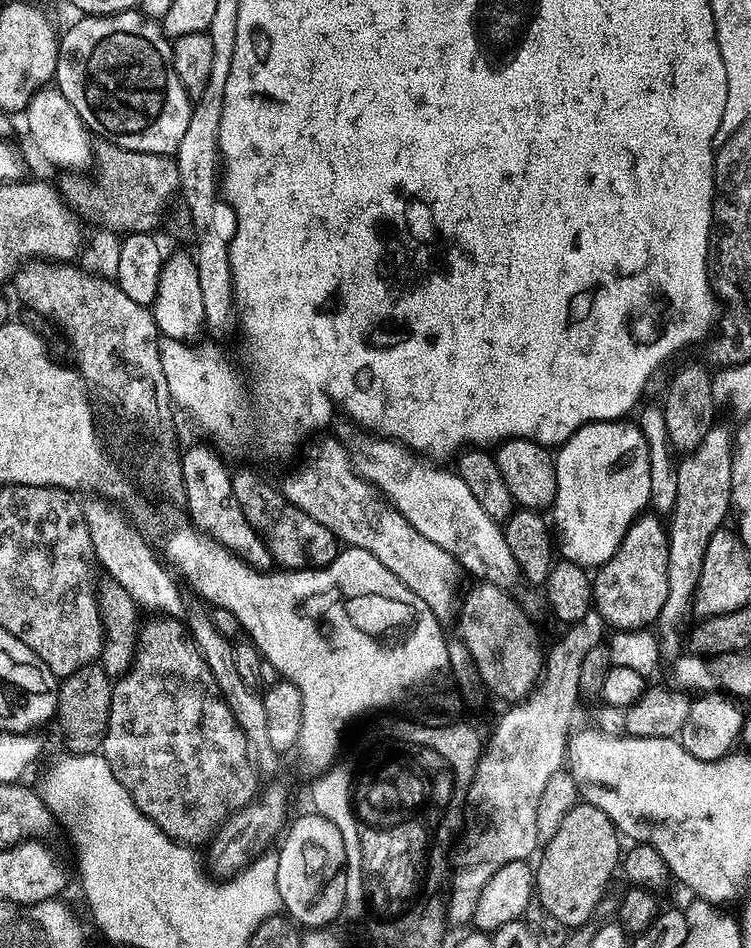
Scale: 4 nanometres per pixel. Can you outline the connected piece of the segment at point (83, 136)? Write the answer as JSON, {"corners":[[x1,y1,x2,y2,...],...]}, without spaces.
{"corners":[[44,86,33,94,24,111,26,126,39,154,50,164,64,170,84,170,94,162,94,140,81,116,59,89]]}

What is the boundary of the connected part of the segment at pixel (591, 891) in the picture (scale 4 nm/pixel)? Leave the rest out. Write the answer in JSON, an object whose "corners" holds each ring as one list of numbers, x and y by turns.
{"corners":[[578,802,566,818,562,818,562,826,558,826,558,834,543,845,544,857,540,865,535,865,536,895,549,916,558,918,559,922,571,930,581,924,589,923,596,916,596,907,605,899,608,883,612,875,618,872,622,859,622,837,616,828,598,810,598,806,590,806]]}

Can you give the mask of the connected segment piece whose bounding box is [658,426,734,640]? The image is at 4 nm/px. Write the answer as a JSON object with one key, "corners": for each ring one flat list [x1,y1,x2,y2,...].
{"corners":[[714,426,702,438,697,448,693,448,677,463,678,494,667,521,668,530,668,589,666,602,662,602,662,614,658,621,658,632,665,640,672,640,680,623,690,616,692,597,696,593,698,578,702,572,702,558,710,538,719,528,725,527,724,520,730,516,731,464,733,452,733,433,720,426]]}

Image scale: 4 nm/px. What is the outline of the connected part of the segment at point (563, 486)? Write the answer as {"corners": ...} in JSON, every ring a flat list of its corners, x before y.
{"corners":[[600,420,596,424,583,424,566,443,559,445,554,456,556,497,550,516,553,516,551,519,554,521,558,552,563,559,581,564,589,570,599,568,611,558,628,527,650,504,650,454,646,450,646,440,635,423,624,423,628,422]]}

